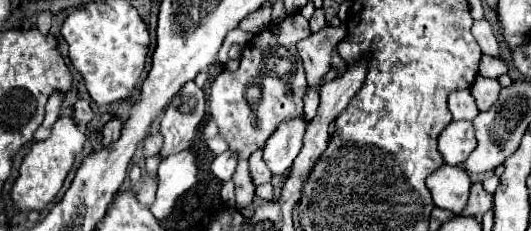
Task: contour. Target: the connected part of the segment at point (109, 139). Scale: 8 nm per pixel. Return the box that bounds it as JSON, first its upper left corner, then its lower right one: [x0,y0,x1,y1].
[102,118,122,146]

